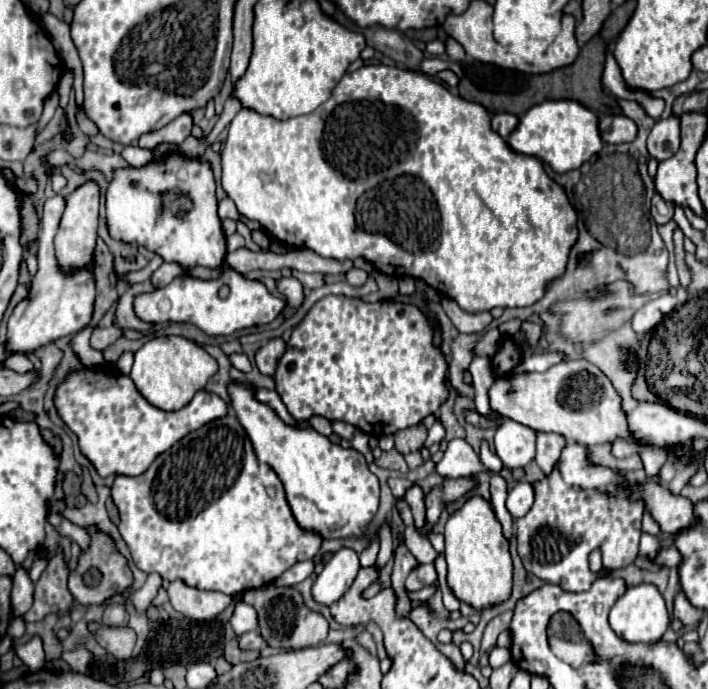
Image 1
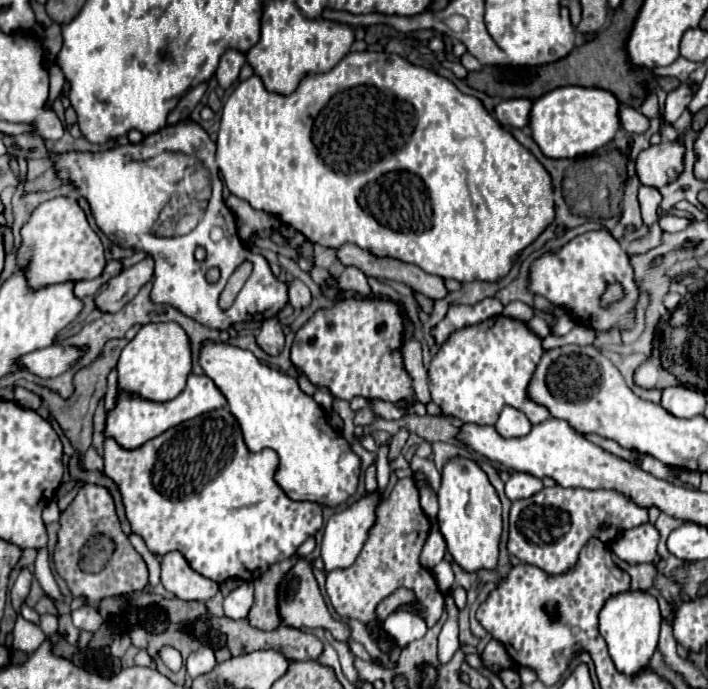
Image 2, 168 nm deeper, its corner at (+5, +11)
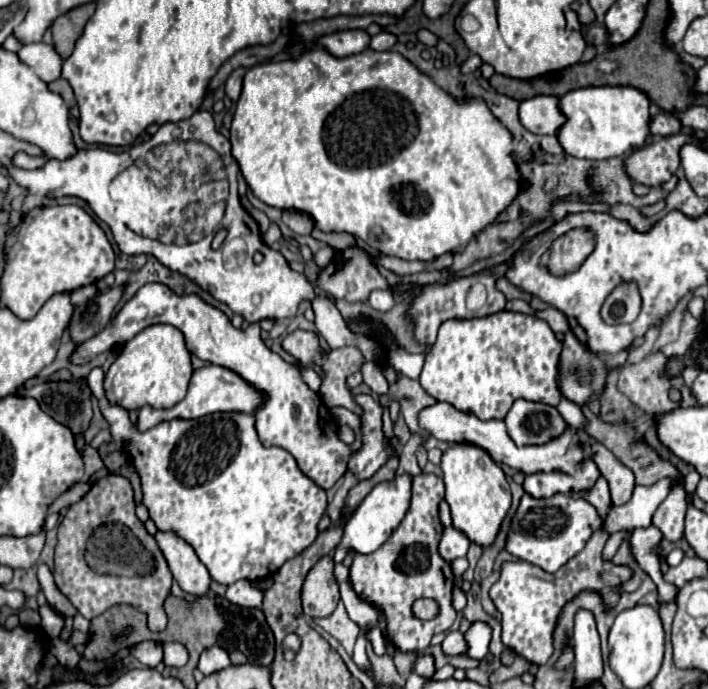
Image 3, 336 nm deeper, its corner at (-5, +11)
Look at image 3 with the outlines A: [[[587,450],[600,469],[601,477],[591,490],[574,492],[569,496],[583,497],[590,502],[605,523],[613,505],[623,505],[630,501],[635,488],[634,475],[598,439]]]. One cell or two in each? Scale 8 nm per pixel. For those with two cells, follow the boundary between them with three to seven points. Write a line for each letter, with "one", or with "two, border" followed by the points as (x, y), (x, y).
A: two, border (601, 477), (608, 482), (608, 491), (613, 504)

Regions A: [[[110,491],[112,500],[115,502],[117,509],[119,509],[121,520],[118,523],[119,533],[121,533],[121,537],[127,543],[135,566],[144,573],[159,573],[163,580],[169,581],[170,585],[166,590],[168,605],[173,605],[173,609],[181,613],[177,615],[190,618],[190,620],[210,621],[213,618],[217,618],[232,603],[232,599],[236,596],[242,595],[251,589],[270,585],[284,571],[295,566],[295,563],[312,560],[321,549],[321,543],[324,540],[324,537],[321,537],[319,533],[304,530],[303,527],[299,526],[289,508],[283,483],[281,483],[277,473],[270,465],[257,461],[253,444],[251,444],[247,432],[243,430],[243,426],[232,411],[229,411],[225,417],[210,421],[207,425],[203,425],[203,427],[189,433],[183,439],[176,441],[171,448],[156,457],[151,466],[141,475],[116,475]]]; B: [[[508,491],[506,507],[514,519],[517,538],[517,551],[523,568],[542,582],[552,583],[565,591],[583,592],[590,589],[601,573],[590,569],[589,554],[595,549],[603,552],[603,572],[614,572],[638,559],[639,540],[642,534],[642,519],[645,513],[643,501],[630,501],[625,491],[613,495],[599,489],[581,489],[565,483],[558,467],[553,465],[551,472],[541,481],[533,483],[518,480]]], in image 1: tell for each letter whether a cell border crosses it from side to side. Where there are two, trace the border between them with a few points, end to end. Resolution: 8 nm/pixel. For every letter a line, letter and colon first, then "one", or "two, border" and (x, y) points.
A: two, border (170, 582), (180, 578), (188, 585), (224, 592), (232, 598)
B: two, border (532, 483), (534, 501), (522, 516), (514, 520)

